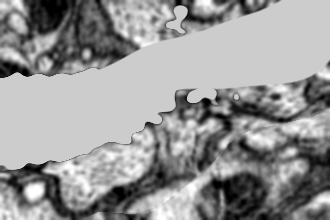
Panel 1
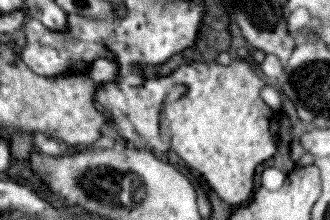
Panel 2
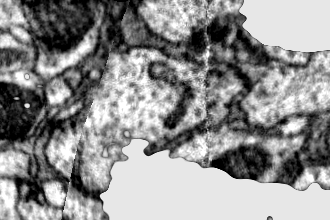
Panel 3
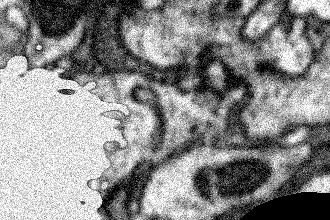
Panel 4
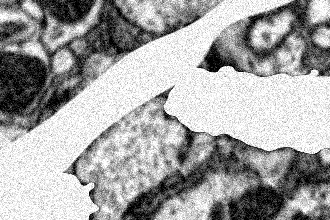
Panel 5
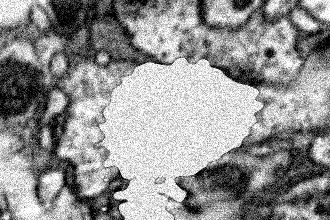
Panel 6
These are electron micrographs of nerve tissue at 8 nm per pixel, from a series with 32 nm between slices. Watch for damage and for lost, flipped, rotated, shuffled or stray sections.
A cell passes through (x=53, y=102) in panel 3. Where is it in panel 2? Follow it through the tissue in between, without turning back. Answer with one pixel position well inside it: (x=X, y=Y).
(x=272, y=67)

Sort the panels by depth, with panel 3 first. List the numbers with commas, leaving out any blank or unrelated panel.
3, 5, 4, 2, 1, 6

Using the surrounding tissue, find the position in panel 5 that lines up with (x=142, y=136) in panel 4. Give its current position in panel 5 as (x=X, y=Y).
(x=168, y=145)

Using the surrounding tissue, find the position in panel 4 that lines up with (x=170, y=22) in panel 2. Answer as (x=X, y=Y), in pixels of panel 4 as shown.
(x=147, y=30)

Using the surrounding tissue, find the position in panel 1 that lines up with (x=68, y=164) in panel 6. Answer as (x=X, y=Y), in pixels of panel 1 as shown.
(x=51, y=177)

